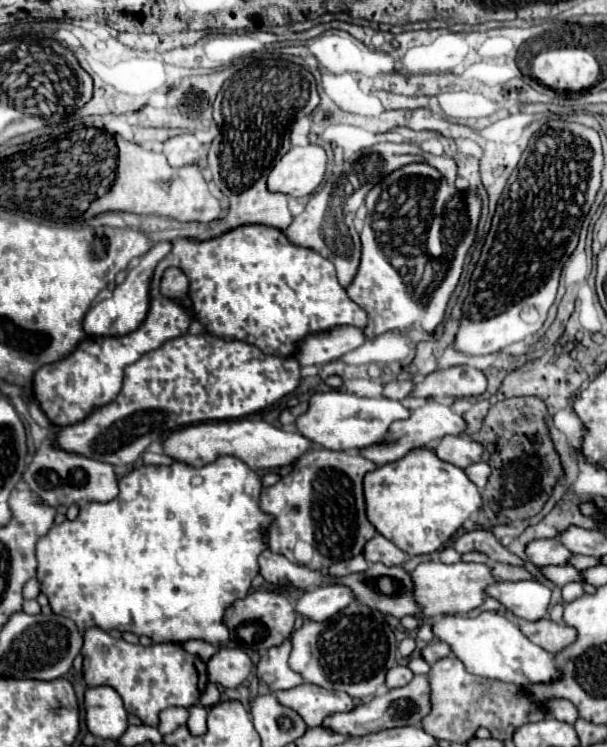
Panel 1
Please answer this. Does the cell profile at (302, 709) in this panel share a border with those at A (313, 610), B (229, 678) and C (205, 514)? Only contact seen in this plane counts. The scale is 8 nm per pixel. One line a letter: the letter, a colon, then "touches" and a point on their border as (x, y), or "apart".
A: apart
B: apart
C: apart

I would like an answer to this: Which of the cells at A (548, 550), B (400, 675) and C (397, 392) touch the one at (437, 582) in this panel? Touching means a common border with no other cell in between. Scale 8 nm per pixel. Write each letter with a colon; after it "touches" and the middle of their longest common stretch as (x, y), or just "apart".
A: apart
B: apart
C: apart

